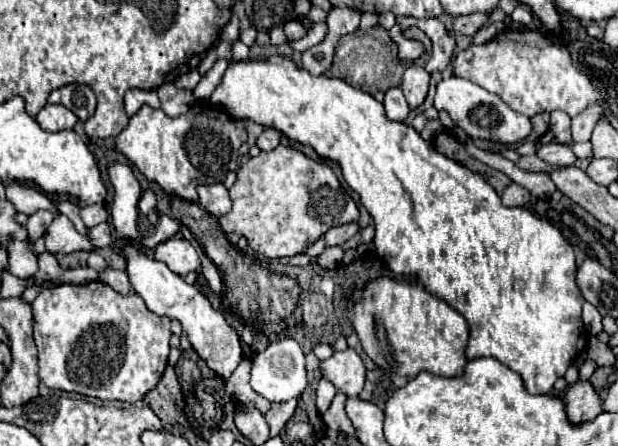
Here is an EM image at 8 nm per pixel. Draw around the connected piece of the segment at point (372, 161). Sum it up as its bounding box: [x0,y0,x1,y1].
[210,55,588,393]

